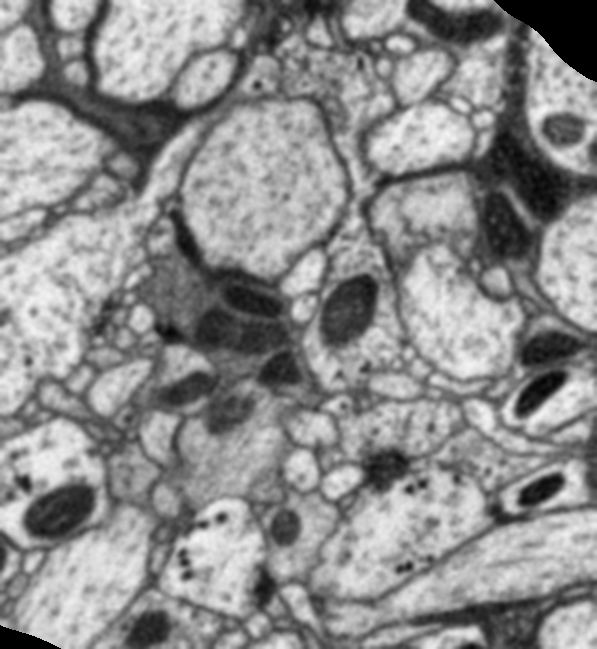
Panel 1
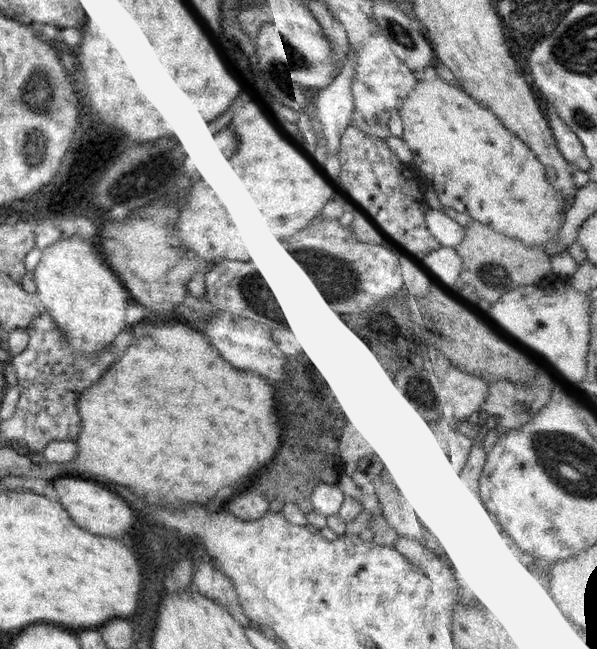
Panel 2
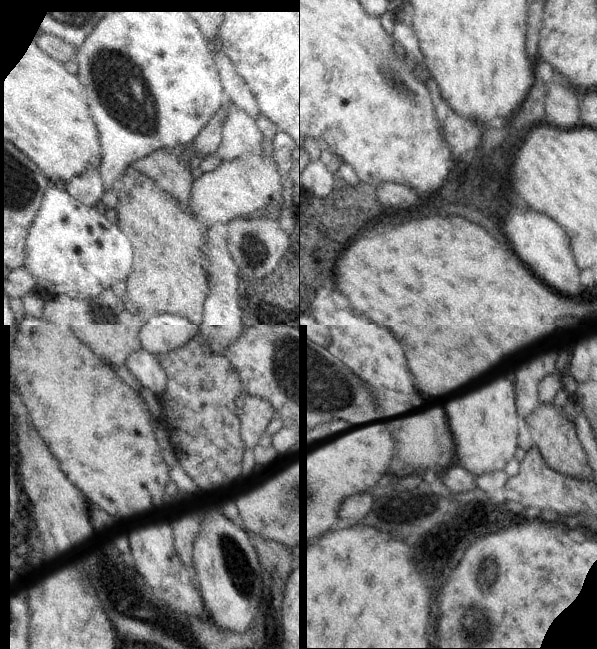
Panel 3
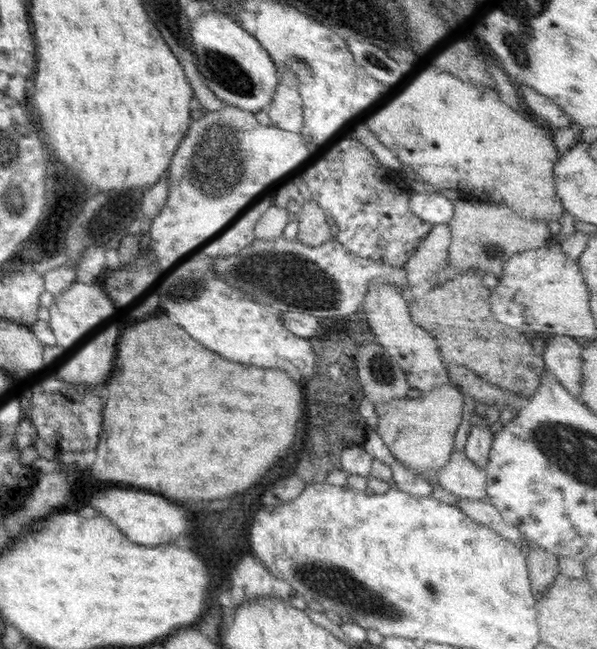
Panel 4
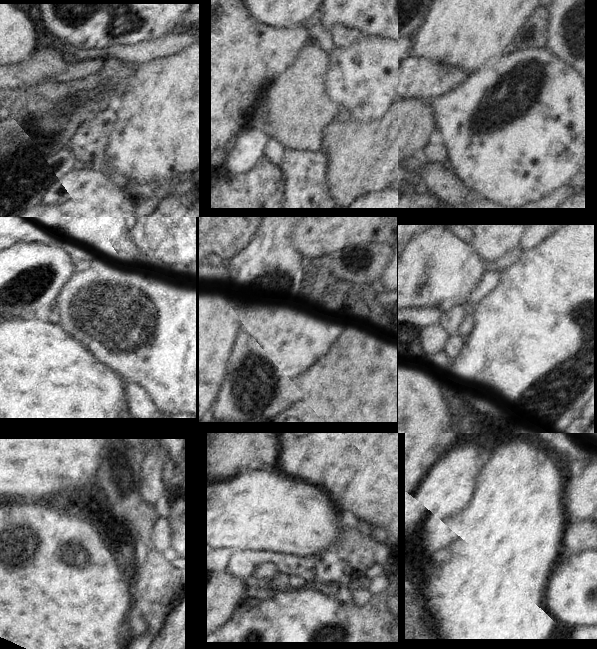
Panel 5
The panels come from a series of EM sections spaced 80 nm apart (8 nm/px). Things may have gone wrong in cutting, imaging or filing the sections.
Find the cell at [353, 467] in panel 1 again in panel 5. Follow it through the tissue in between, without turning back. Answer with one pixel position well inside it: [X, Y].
[250, 146]

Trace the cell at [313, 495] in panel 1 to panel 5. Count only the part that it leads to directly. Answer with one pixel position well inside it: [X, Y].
[298, 110]

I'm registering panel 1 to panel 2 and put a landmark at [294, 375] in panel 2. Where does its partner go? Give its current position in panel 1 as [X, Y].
[267, 312]

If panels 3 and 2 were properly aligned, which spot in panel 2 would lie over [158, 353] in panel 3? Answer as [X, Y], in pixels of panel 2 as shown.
[444, 249]

